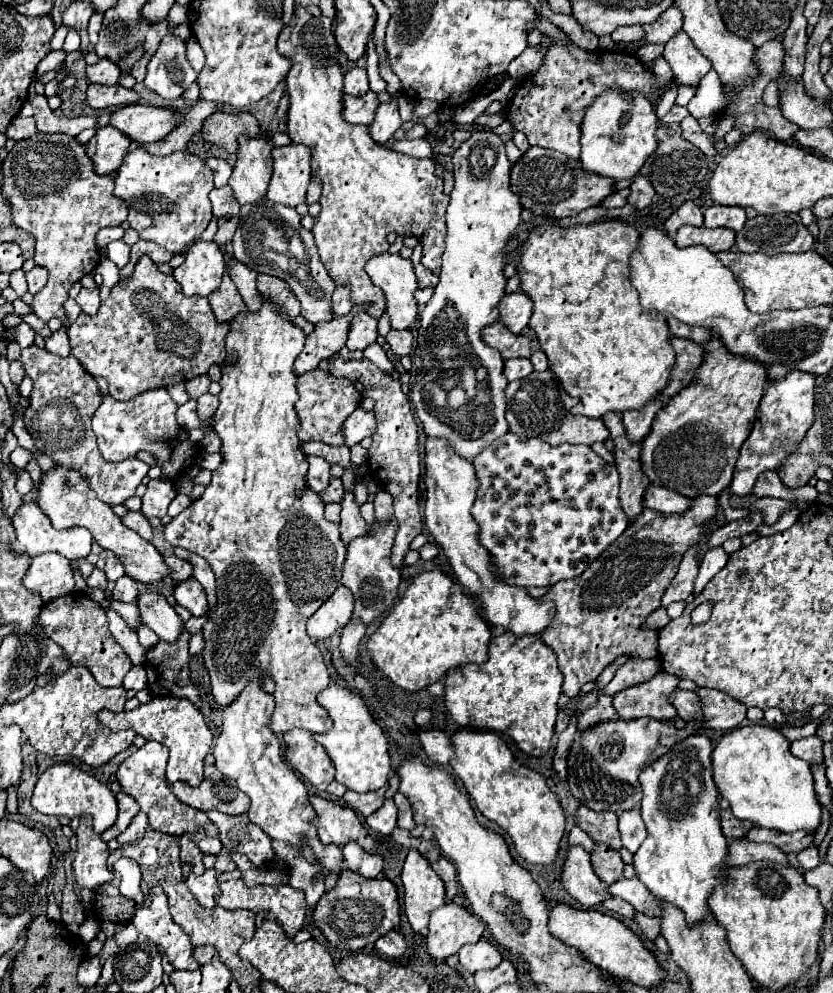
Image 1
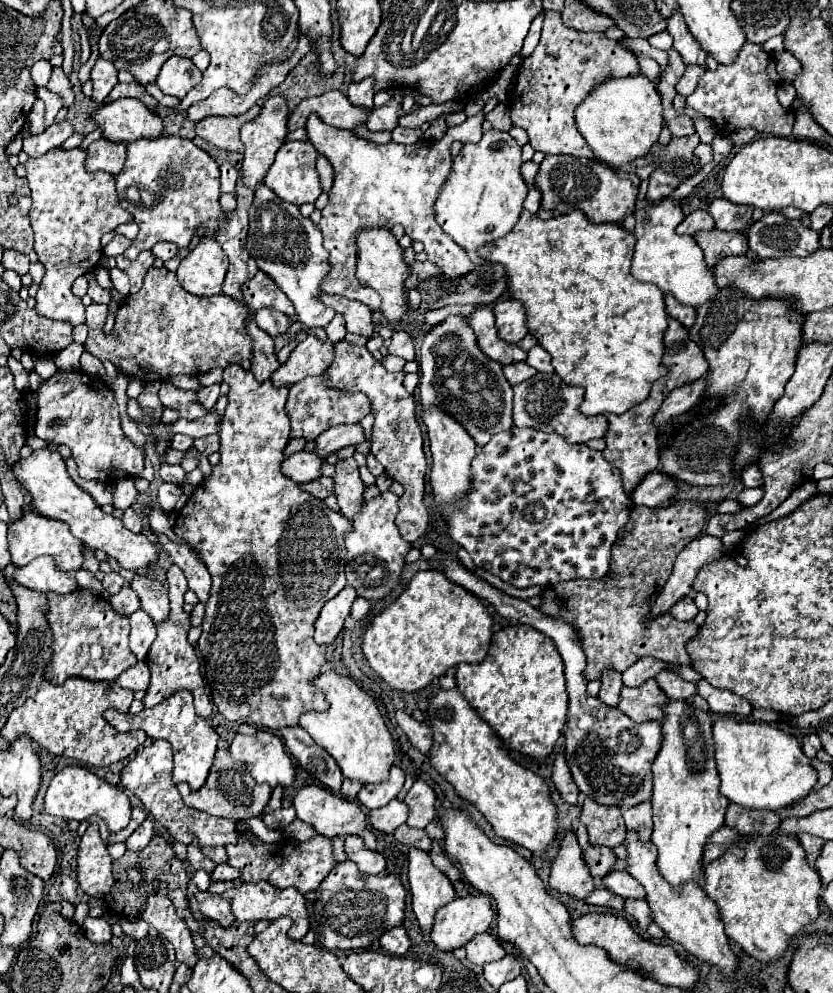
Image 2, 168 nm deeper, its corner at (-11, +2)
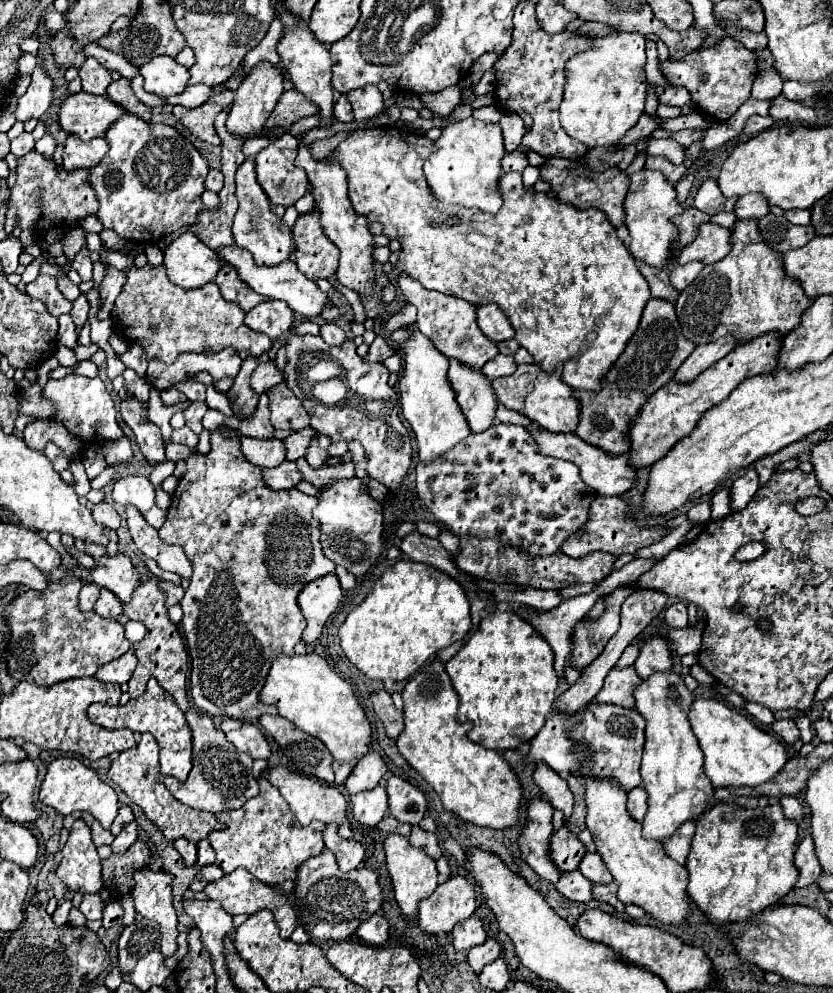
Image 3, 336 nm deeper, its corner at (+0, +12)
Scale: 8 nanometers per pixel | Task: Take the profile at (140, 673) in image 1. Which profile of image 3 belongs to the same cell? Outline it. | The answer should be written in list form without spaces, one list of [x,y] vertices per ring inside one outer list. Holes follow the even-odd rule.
[[[128,650],[124,656],[120,656],[120,660],[114,660],[112,664],[104,664],[104,668],[96,672],[96,680],[124,684],[130,680],[134,668],[136,668],[136,654]]]

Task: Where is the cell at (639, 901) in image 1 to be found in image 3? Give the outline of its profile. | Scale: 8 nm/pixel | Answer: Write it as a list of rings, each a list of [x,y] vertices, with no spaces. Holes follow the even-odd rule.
[[[586,852],[584,858],[580,860],[578,864],[578,870],[590,880],[590,882],[596,882],[596,884],[608,884],[612,882],[612,874],[608,872],[606,864],[602,862],[600,854],[598,852]]]

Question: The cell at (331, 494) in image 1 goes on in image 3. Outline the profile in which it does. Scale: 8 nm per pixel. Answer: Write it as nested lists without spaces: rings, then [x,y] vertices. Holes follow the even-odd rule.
[[[286,460],[274,468],[262,468],[262,480],[272,490],[288,490],[302,480],[302,474],[298,472],[294,462]]]

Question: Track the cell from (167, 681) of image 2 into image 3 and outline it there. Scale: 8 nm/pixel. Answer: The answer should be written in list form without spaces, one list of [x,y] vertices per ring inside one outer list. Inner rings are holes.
[[[156,578],[148,580],[146,584],[138,586],[132,594],[132,600],[128,604],[124,604],[124,616],[128,616],[130,620],[142,620],[144,626],[146,626],[146,636],[144,640],[140,640],[138,644],[134,644],[134,654],[138,658],[138,666],[128,682],[130,686],[130,698],[138,698],[144,688],[146,688],[146,682],[154,676],[158,680],[158,684],[169,692],[176,704],[180,706],[180,710],[186,710],[190,706],[190,702],[185,700],[185,697],[190,698],[188,689],[188,672],[190,672],[190,656],[188,656],[188,650],[184,646],[184,640],[178,632],[178,626],[170,622],[168,618],[168,610],[164,606],[164,592],[160,590]]]

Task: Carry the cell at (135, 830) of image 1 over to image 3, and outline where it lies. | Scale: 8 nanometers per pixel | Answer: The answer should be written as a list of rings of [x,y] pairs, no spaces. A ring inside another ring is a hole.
[[[130,822],[128,826],[124,826],[124,830],[114,838],[112,842],[112,852],[118,854],[118,852],[126,852],[134,842],[136,842],[136,822]]]

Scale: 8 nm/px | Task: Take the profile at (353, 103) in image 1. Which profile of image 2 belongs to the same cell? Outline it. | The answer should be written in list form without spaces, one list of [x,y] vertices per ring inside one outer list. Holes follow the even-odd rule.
[[[331,90],[321,96],[303,100],[289,116],[289,130],[303,128],[307,122],[307,116],[311,112],[315,112],[323,122],[327,122],[331,126],[353,130],[353,128],[367,122],[371,108],[355,106],[341,90]]]

